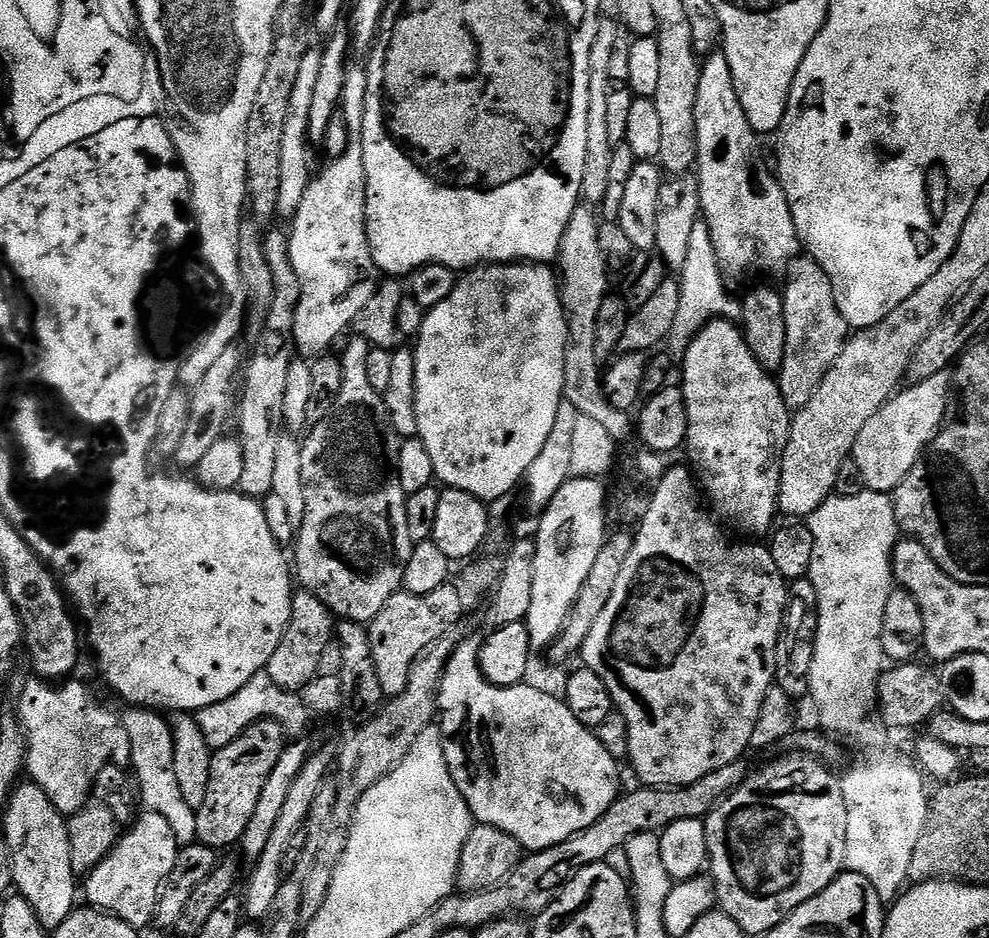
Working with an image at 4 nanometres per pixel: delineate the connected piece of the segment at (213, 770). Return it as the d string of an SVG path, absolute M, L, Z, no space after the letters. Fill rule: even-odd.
M259 720L250 725L230 746L222 746L215 749L210 762L210 784L206 786L206 798L195 809L197 818L196 839L205 844L207 848L223 850L231 846L239 845L242 834L246 834L246 826L250 823L250 817L258 807L258 798L262 789L266 787L266 778L270 778L274 766L278 766L278 758L282 758L286 747L286 733L284 727L276 720Z

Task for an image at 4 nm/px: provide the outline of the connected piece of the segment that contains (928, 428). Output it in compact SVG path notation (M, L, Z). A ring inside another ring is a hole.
M951 371L934 374L934 378L926 378L926 382L901 387L892 399L878 410L878 414L874 414L874 418L870 418L866 426L862 426L862 434L858 434L851 459L856 460L867 491L889 494L895 492L902 478L910 474L910 470L920 461L945 423L948 396L950 400L953 392Z

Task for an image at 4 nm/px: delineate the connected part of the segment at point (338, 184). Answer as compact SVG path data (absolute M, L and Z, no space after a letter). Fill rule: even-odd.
M340 100L338 111L344 114L347 128L346 152L313 177L293 216L289 231L288 260L299 286L292 342L304 358L319 358L340 334L357 321L366 298L349 298L360 278L360 263L371 255L365 230L365 152L362 150L362 125L365 102L352 106Z

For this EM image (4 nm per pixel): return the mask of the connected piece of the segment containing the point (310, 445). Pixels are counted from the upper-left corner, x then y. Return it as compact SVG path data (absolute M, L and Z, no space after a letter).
M344 360L342 367L345 373L344 386L340 389L339 397L328 415L324 416L318 423L311 425L308 437L303 437L300 453L302 454L302 494L304 495L304 517L298 521L298 531L294 536L294 549L296 548L296 560L294 556L294 576L299 587L303 591L314 594L332 611L333 617L340 620L353 620L359 624L367 625L390 602L394 593L401 591L404 587L404 571L406 562L410 562L410 554L414 547L410 538L410 530L406 527L406 502L408 497L402 490L402 486L396 477L396 470L393 461L390 459L390 452L384 449L384 440L380 437L380 428L376 425L376 416L368 409L368 400L377 399L378 393L372 389L370 382L364 380L364 361Z

